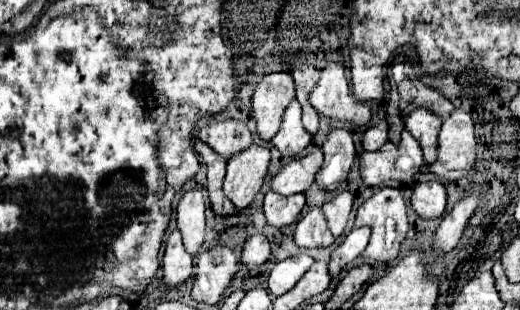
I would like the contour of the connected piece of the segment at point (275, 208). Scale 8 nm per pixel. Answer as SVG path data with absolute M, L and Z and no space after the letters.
M268 192L264 198L264 214L270 226L284 228L290 226L300 210L304 208L304 194L294 194L294 196L282 196L276 192Z

